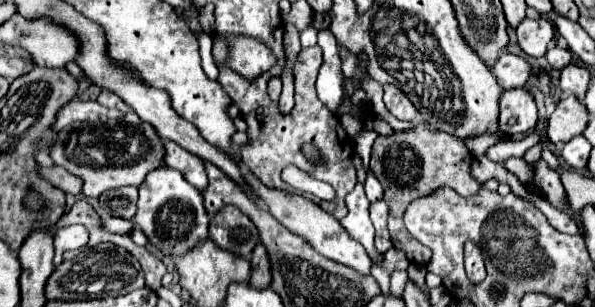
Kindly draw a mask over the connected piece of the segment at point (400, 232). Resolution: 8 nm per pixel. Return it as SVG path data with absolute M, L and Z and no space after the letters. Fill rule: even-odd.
M417 126L409 132L399 132L393 136L379 136L375 140L369 168L385 190L383 200L389 206L387 224L389 224L393 246L401 248L407 254L409 262L413 262L413 264L428 263L432 252L429 248L421 246L407 232L407 228L403 224L405 208L415 198L431 196L439 188L451 188L461 196L473 196L479 190L479 184L469 174L471 162L473 162L473 156L461 138L455 138L451 134L427 128L427 126Z

